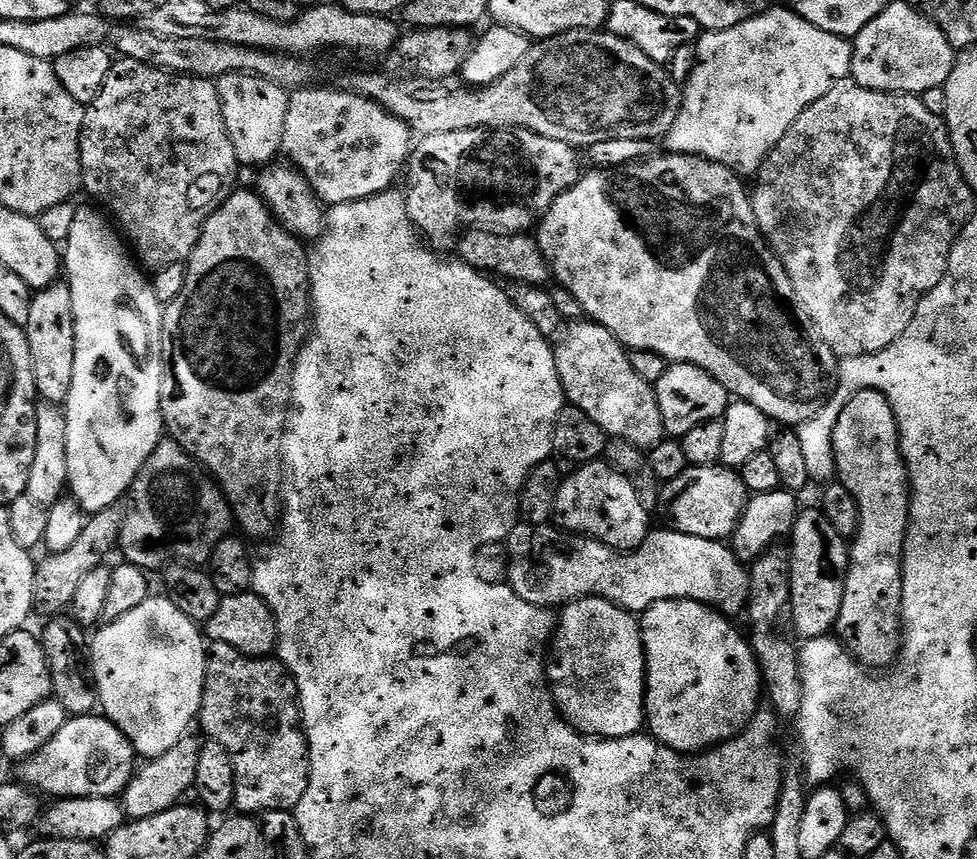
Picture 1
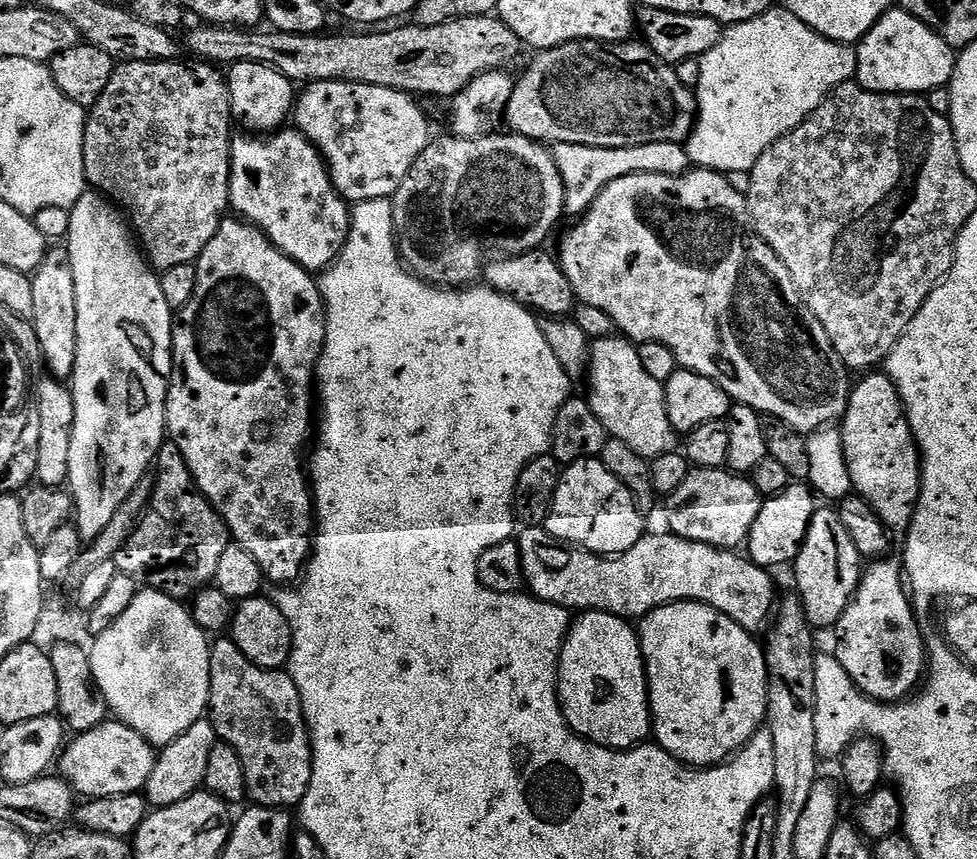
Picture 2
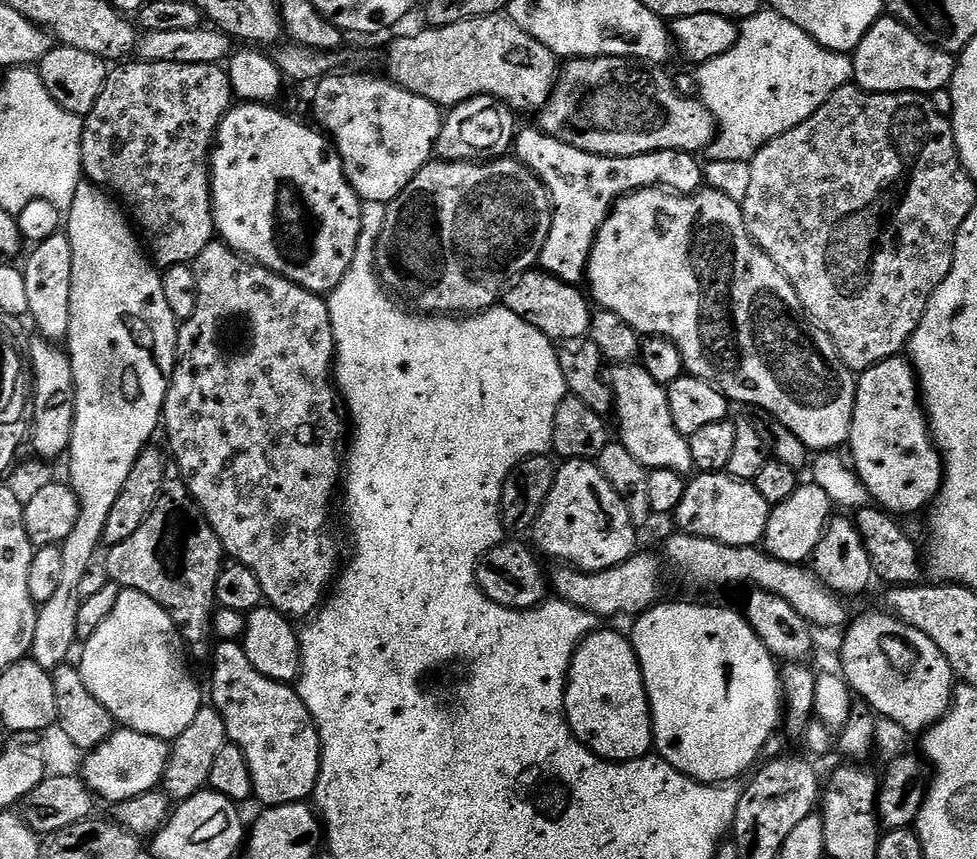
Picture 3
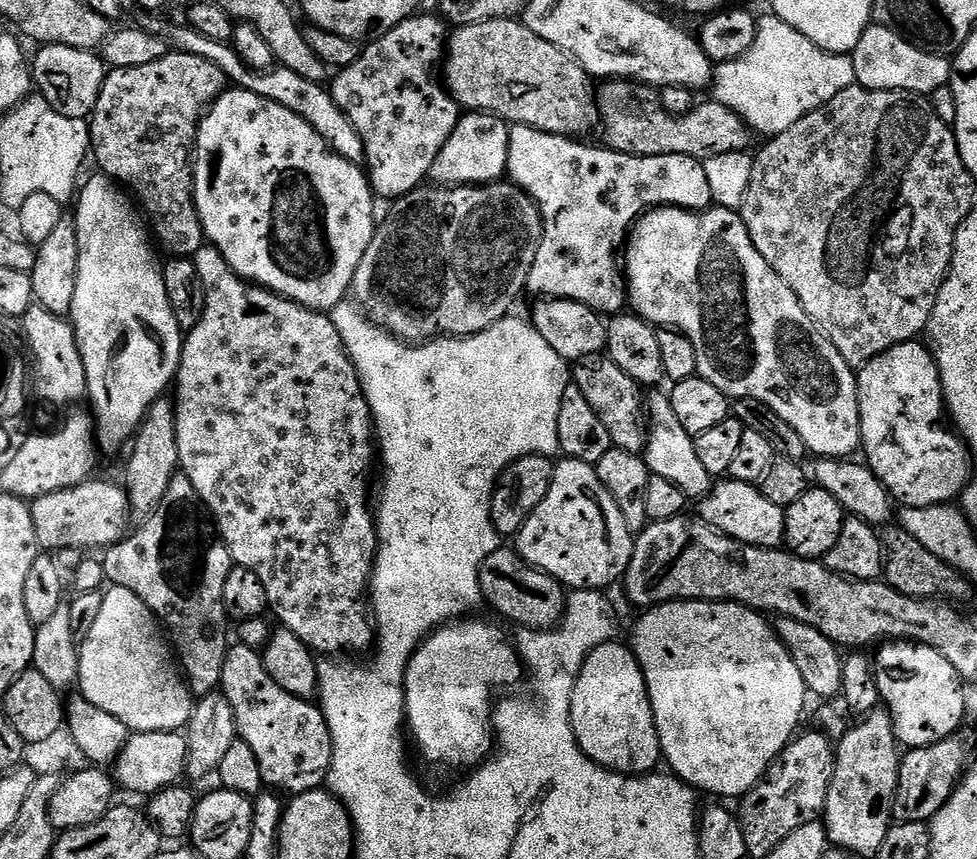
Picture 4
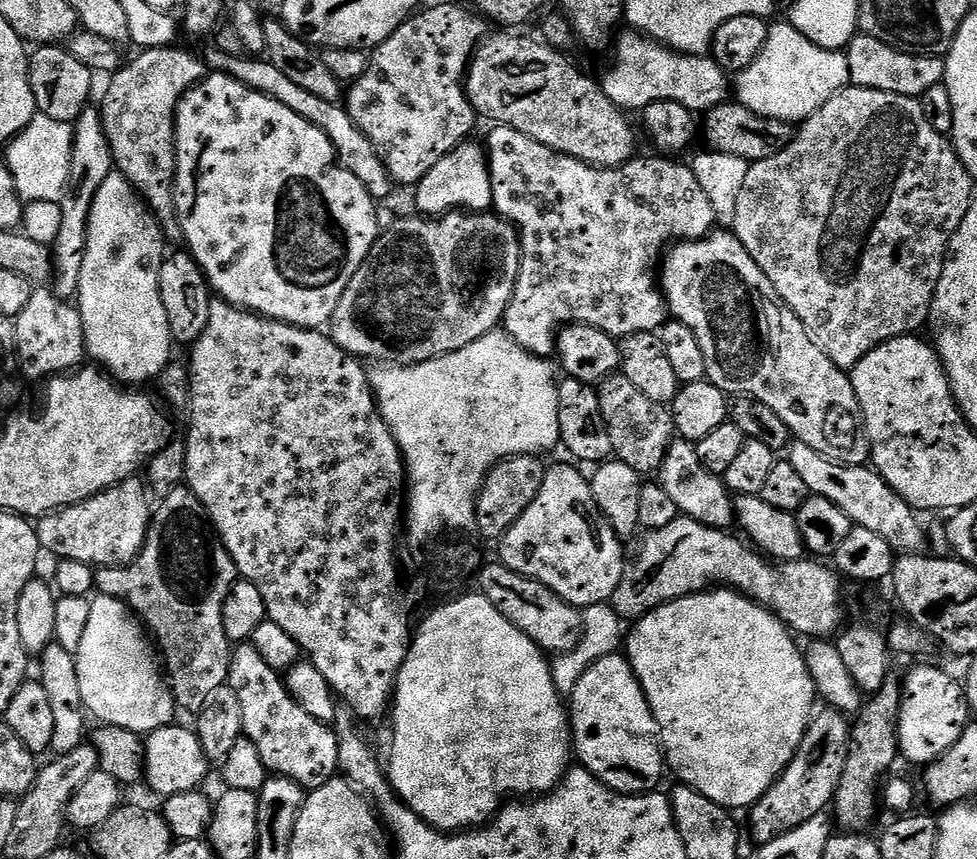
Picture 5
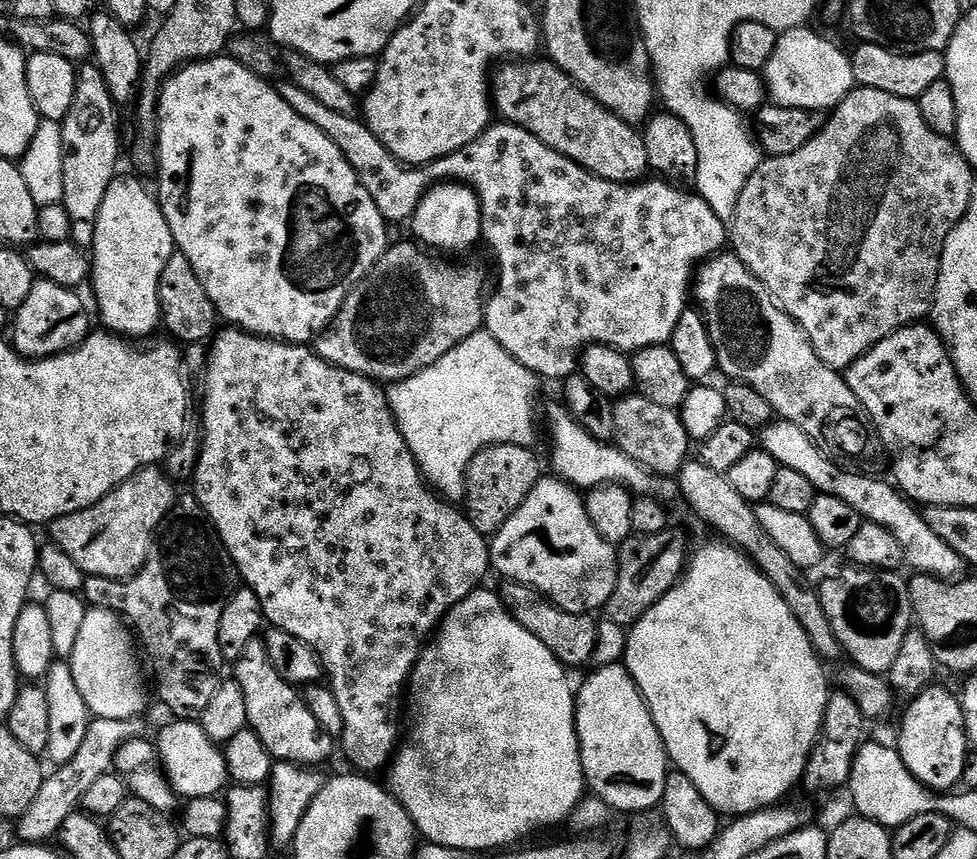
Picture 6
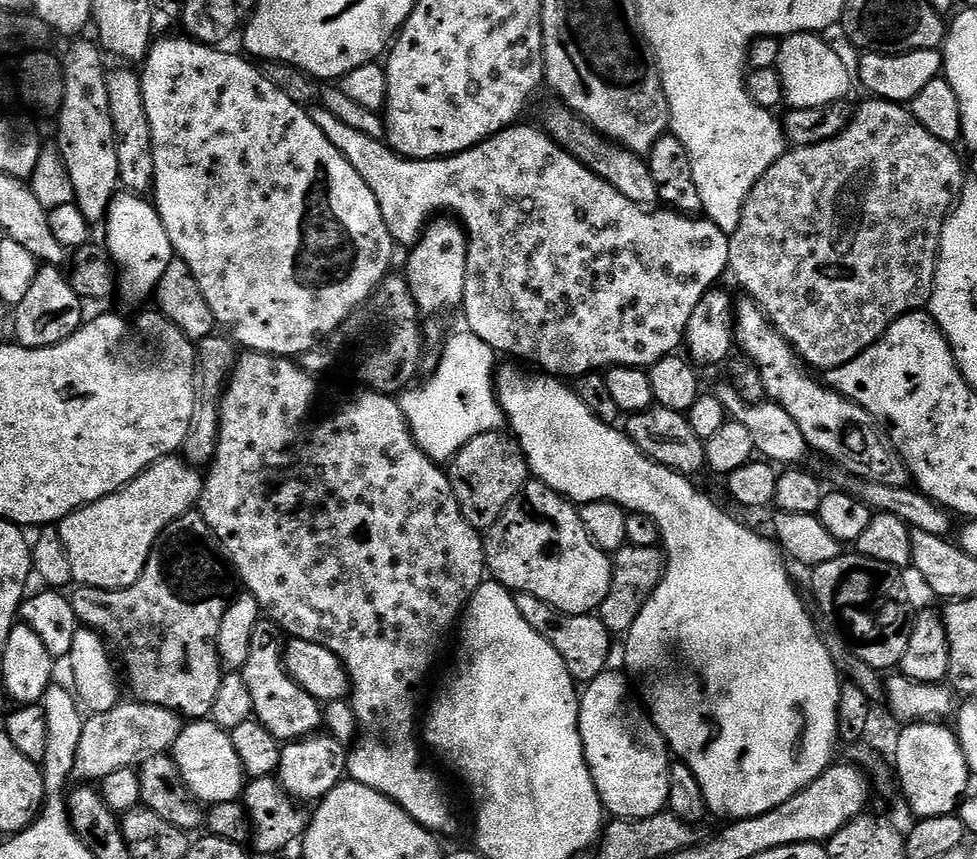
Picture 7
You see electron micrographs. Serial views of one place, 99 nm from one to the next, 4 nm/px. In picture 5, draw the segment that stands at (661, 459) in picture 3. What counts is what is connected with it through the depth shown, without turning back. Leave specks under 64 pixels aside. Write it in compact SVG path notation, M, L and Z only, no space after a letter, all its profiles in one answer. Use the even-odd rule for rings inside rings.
M683 438L673 439L672 445L668 448L668 453L664 459L664 465L660 467L658 473L658 482L666 490L666 494L670 494L670 499L677 504L681 514L688 516L692 520L702 522L711 528L731 529L736 520L736 510L734 507L733 493L729 492L721 477L710 474L702 466L702 462L698 462L698 454L693 441Z

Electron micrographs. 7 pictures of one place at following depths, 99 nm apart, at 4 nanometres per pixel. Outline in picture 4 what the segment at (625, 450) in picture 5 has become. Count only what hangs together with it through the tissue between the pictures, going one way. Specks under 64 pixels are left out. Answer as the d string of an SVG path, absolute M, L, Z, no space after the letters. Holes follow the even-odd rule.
M603 355L579 361L571 369L570 376L578 390L582 390L582 398L586 398L586 402L590 402L594 409L594 414L598 414L602 426L606 426L606 434L610 434L613 448L643 453L646 439L646 400L642 395L641 385Z

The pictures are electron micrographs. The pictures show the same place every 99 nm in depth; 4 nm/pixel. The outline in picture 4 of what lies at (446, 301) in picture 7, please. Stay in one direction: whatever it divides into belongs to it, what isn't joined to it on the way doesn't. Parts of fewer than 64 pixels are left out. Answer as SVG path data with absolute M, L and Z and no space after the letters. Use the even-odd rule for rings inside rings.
M465 111L460 117L458 126L454 126L454 134L446 138L446 146L434 158L434 166L430 166L428 180L436 186L463 186L465 184L491 184L499 181L508 170L508 147L510 146L510 125L500 116L491 116L489 112Z

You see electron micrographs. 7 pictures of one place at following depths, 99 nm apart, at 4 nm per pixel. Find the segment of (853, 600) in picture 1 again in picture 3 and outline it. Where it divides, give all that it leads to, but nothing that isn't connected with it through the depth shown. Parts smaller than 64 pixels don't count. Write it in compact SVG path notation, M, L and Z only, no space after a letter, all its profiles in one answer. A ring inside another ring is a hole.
M892 356L859 373L847 447L852 448L852 464L865 490L884 511L905 518L911 512L923 513L936 499L944 481L944 461L932 439L911 359ZM887 610L864 612L855 620L856 617L847 625L843 633L844 645L840 648L839 671L849 689L863 703L872 707L877 717L884 719L885 716L908 732L923 734L943 720L944 715L948 713L948 707L952 705L952 694L957 687L958 677L952 671L950 662L942 654L942 650L938 650L938 646L934 646L934 642L930 642L930 638L926 638L922 630L902 622Z

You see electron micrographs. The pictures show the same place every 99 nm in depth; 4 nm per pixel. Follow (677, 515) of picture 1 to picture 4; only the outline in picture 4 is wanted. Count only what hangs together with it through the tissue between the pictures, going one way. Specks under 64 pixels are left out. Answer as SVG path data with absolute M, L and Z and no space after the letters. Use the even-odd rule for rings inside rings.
M731 478L717 479L712 489L699 497L698 504L699 519L738 542L759 548L780 548L784 544L784 509L768 501L755 484Z

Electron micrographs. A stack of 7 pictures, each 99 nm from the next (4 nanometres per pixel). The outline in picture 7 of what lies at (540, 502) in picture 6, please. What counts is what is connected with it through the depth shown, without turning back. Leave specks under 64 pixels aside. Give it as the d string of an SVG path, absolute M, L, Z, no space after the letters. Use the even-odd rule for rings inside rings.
M529 479L520 495L516 497L502 518L490 529L487 529L484 542L486 568L491 579L515 594L525 592L550 602L559 612L586 616L595 613L602 606L606 594L610 594L612 581L612 561L609 553L604 552L586 534L577 505L564 496L559 496L550 486L541 480Z

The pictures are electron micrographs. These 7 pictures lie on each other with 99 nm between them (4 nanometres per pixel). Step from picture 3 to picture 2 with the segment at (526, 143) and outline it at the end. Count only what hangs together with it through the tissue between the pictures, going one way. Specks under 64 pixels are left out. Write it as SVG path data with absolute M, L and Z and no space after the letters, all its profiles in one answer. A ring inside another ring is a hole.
M650 142L642 146L626 146L625 148L591 148L581 144L557 144L551 149L558 170L562 174L567 215L579 218L588 211L588 207L598 198L598 194L610 182L632 172L649 172L650 174L666 174L681 176L689 171L688 150L684 144L674 142Z

